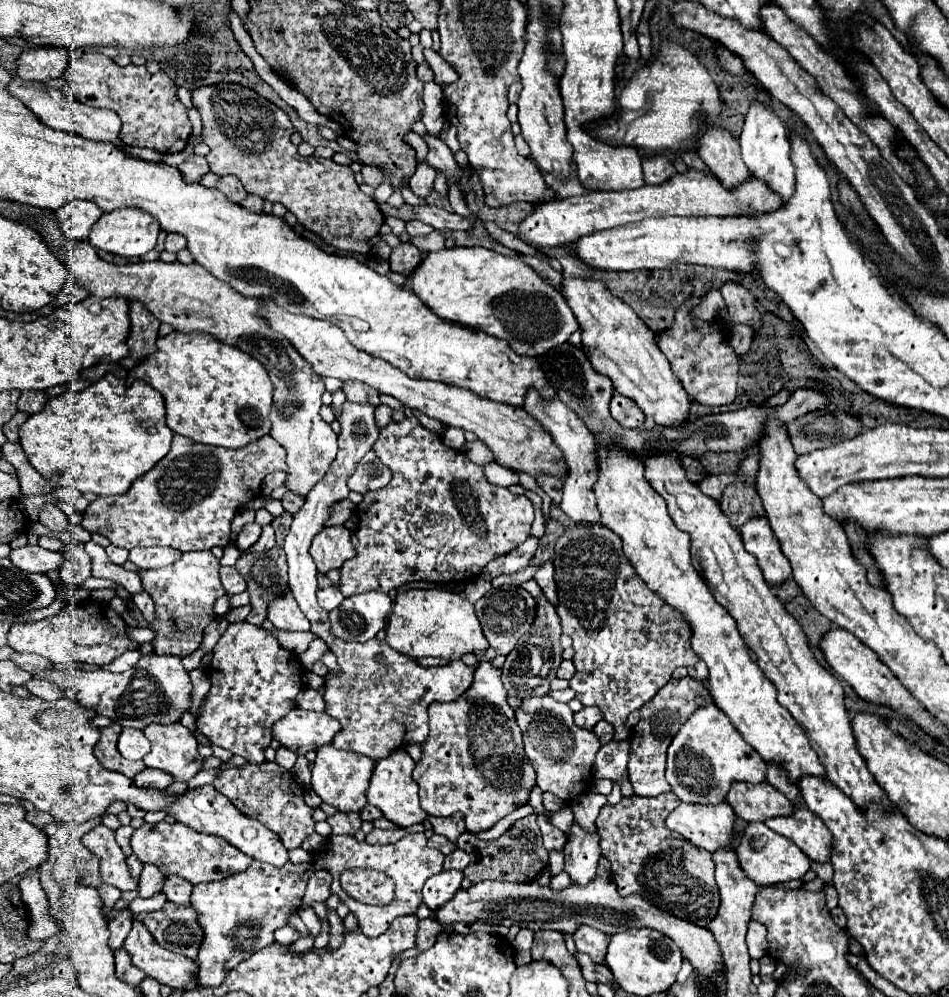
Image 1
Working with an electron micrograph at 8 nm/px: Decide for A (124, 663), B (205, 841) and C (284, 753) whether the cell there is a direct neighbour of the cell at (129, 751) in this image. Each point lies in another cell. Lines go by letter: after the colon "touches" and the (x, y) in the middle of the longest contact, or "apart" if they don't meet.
A: apart
B: apart
C: apart

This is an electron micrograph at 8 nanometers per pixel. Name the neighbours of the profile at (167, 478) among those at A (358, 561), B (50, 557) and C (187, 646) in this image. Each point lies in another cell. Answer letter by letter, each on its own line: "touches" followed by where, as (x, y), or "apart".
A: apart
B: apart
C: touches (196, 550)

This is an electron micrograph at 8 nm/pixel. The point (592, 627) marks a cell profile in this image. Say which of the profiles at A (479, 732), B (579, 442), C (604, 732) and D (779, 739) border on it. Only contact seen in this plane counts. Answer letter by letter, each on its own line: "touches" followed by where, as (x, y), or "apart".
A: apart
B: touches (590, 523)
C: touches (610, 724)
D: touches (650, 587)

